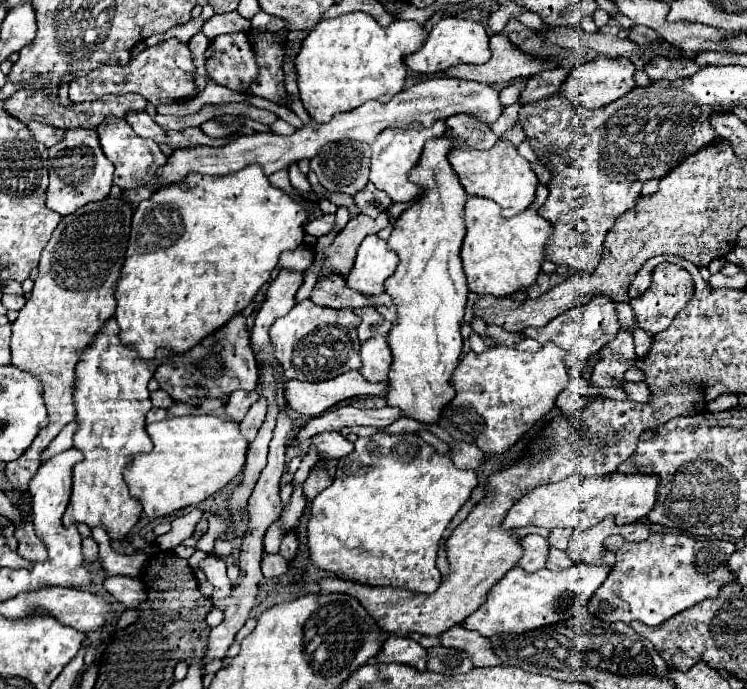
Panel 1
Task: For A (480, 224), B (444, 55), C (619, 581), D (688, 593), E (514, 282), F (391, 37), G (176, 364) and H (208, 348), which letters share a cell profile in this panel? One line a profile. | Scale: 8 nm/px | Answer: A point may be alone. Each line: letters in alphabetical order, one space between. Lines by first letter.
A E
B
C D
F
G H

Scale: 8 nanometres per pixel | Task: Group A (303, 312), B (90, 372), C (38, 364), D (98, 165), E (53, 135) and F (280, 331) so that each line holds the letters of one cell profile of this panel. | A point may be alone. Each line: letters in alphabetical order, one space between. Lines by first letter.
A F
B
C
D
E

